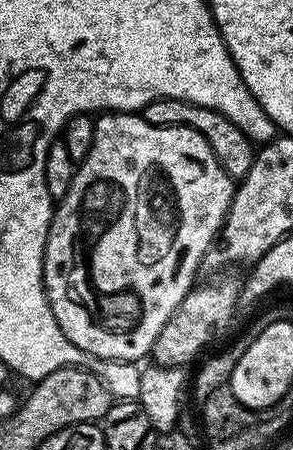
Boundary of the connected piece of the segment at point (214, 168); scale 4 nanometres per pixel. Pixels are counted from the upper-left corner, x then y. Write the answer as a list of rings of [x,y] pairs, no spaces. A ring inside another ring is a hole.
[[[105,112],[96,119],[97,127],[95,128],[95,140],[91,144],[91,152],[85,157],[84,162],[76,167],[73,183],[67,192],[67,196],[60,199],[59,209],[56,211],[56,220],[49,226],[49,235],[47,236],[47,244],[45,245],[45,294],[49,298],[51,304],[51,312],[55,316],[55,320],[59,324],[59,328],[63,332],[63,336],[67,336],[67,340],[71,344],[75,344],[80,350],[86,350],[87,353],[95,358],[103,358],[115,362],[131,362],[141,360],[141,357],[148,355],[152,351],[155,344],[155,336],[159,336],[159,332],[163,332],[163,324],[167,324],[167,320],[179,308],[179,304],[183,304],[183,300],[189,295],[190,290],[194,289],[197,278],[197,265],[205,258],[205,253],[209,250],[209,245],[215,242],[223,229],[223,223],[226,214],[229,212],[229,204],[233,201],[233,191],[235,189],[234,179],[230,178],[228,172],[219,164],[217,154],[211,148],[211,144],[207,144],[207,140],[199,133],[198,130],[192,130],[186,126],[156,126],[147,121],[140,113],[137,112]],[[161,189],[161,194],[133,194],[136,190],[157,190]]]

